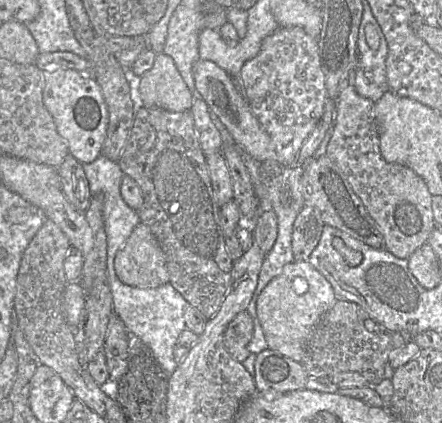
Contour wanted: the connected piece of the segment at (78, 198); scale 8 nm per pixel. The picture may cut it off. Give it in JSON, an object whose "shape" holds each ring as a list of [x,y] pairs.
{"shape":[[[69,154],[57,170],[66,198],[77,211],[84,213],[90,206],[92,195],[83,164]]]}

